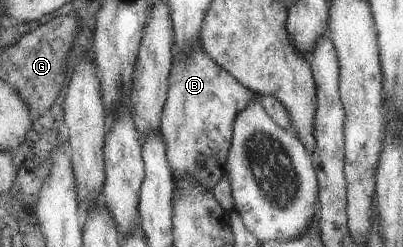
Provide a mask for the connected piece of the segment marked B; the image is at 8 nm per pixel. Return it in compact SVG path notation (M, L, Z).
M199 39L194 41L186 54L174 53L172 56L159 135L165 145L166 161L173 182L191 178L211 191L224 173L234 116L246 107L254 94L223 70L203 50Z

